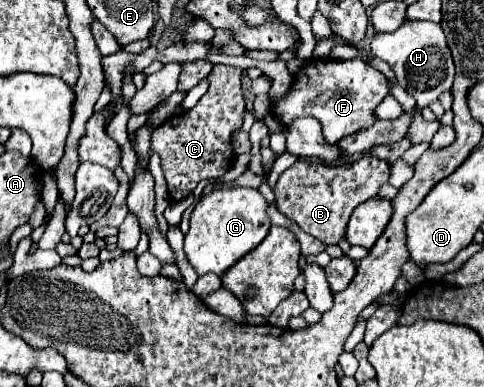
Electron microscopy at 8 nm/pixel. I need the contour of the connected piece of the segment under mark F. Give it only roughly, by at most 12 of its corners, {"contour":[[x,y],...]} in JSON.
{"contour":[[310,58],[270,104],[330,144],[370,128],[388,94],[364,60]]}

